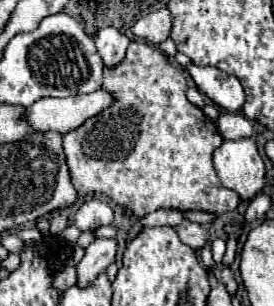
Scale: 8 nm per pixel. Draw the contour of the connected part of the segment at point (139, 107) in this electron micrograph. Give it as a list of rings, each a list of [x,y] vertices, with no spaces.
[[[132,41],[124,61],[116,69],[104,69],[102,89],[108,89],[116,101],[104,113],[88,119],[84,125],[64,135],[66,163],[72,185],[78,193],[102,193],[114,203],[128,207],[138,217],[158,209],[210,211],[224,215],[238,207],[240,201],[236,193],[224,189],[212,163],[212,153],[224,139],[220,137],[216,123],[208,119],[200,107],[186,99],[186,79],[162,51],[146,45],[144,41]]]

